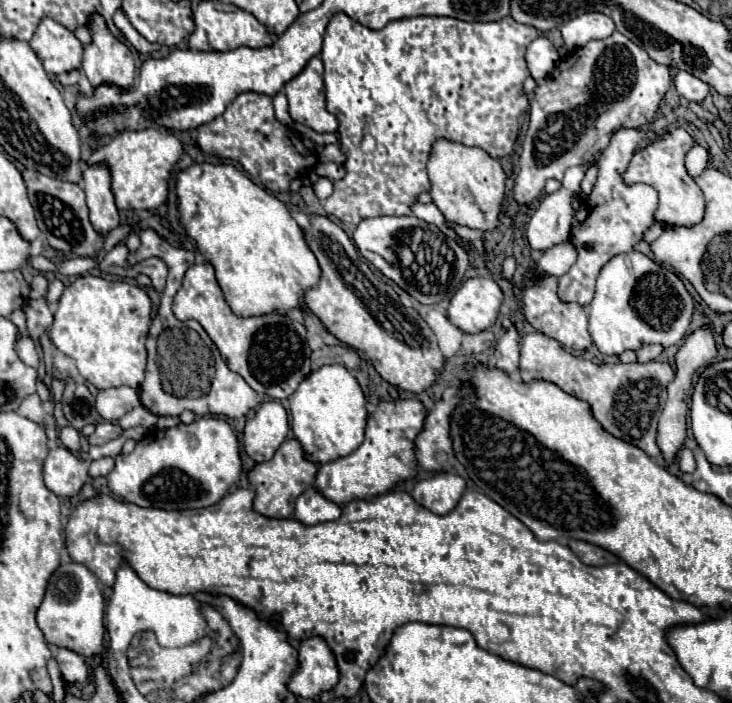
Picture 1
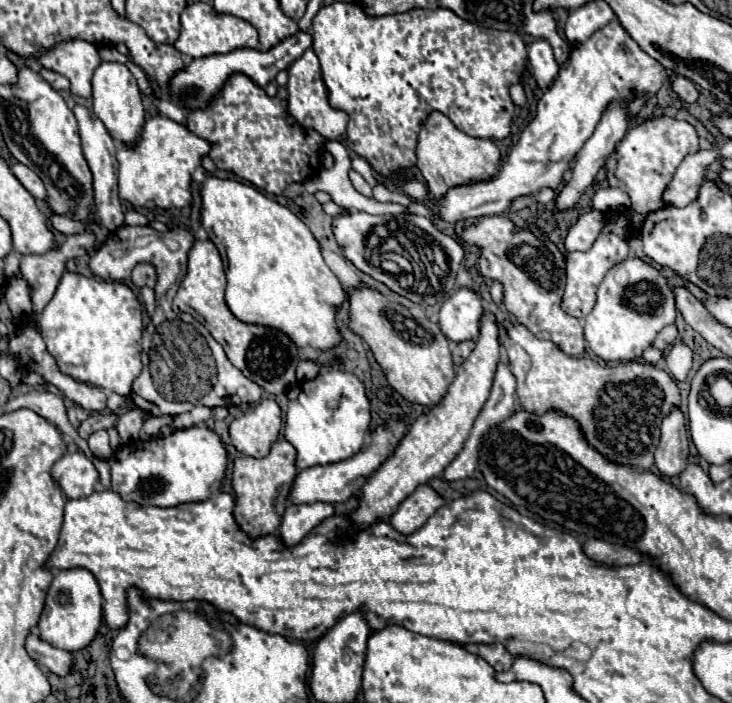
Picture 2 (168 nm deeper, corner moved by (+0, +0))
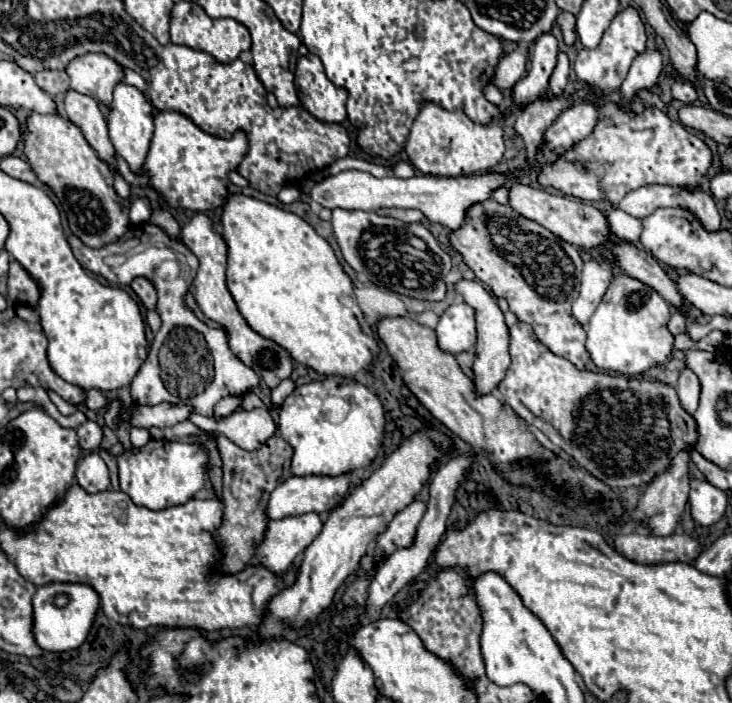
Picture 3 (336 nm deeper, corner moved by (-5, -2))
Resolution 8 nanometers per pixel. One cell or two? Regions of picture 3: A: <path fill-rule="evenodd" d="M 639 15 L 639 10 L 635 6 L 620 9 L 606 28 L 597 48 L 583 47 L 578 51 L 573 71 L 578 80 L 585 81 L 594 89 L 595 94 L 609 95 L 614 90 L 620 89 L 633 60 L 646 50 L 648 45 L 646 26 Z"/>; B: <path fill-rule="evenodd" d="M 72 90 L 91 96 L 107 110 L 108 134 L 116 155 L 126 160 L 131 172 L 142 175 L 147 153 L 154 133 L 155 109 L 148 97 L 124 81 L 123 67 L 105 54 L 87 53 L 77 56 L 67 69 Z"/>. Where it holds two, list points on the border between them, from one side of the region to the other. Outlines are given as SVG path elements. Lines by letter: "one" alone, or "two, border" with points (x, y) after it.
A: one
B: two, border (124, 81), (121, 81), (113, 89), (112, 102), (108, 110)

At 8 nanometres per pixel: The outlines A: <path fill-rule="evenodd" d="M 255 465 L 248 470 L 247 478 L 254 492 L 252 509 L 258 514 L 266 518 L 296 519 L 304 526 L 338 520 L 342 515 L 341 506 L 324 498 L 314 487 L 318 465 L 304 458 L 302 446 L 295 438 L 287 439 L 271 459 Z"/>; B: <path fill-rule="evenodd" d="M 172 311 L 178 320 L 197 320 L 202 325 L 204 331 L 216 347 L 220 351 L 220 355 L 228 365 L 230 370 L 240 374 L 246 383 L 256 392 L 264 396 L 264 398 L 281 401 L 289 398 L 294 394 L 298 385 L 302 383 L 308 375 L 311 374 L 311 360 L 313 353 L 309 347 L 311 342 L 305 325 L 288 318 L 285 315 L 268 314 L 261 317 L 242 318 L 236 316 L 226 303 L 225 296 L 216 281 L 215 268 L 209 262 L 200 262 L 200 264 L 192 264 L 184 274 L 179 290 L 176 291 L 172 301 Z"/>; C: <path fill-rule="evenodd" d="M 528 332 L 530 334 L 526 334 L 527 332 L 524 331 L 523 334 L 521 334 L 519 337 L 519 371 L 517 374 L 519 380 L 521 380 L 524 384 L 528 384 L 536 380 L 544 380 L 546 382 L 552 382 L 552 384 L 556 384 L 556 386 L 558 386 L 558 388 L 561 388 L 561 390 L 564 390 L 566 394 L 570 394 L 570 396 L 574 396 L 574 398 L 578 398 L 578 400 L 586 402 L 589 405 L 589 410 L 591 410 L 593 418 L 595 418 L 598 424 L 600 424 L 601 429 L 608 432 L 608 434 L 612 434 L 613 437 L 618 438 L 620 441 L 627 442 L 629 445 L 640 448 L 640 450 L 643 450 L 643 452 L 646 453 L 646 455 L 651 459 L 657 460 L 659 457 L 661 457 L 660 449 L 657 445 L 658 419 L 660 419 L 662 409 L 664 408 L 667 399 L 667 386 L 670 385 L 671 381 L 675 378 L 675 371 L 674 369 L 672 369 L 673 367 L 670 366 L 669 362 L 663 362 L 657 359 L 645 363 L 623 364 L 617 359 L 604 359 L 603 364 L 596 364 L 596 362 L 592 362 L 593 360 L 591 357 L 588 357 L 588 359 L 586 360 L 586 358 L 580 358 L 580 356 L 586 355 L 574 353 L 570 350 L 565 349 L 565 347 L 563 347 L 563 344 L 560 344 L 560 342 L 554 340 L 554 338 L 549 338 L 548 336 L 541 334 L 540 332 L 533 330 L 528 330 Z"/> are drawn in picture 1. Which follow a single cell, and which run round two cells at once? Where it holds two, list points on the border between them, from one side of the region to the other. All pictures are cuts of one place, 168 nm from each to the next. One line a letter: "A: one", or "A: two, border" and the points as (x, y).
A: two, border (312, 485), (294, 501), (293, 518)
B: one
C: one

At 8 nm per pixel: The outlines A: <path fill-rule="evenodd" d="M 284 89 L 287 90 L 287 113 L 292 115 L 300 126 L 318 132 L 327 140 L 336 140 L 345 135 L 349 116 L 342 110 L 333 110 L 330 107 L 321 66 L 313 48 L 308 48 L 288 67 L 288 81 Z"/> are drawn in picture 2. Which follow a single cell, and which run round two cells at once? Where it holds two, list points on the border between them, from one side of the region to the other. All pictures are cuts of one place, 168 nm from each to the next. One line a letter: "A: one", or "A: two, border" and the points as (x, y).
A: one

